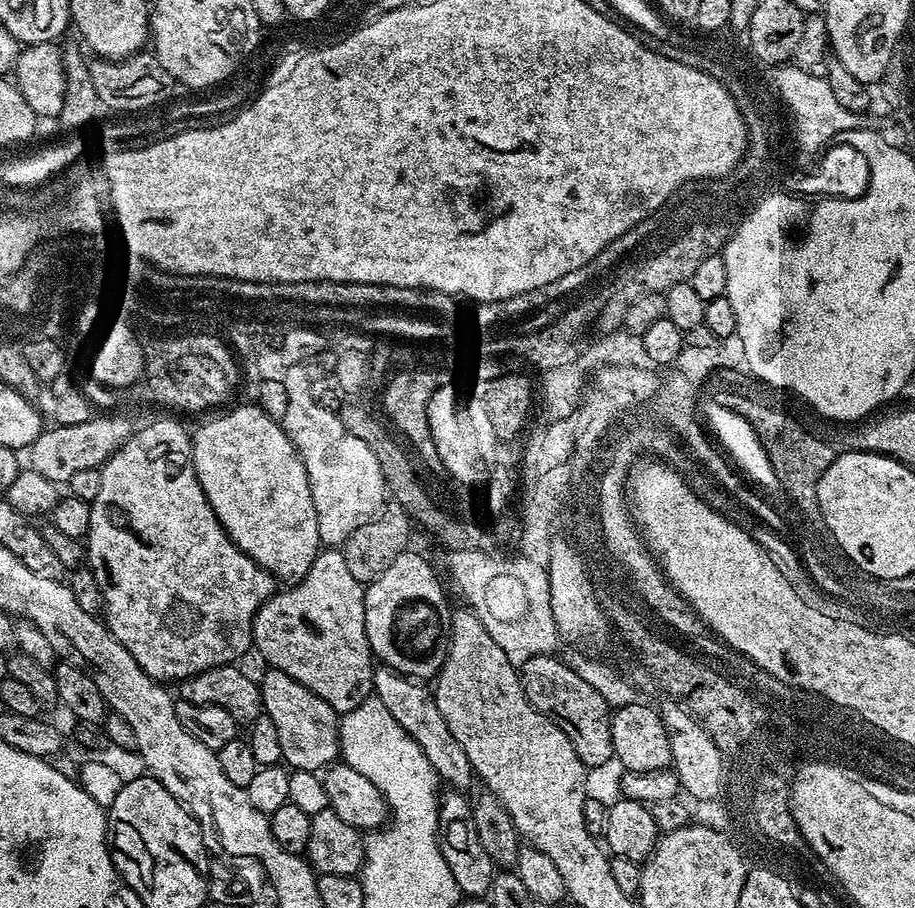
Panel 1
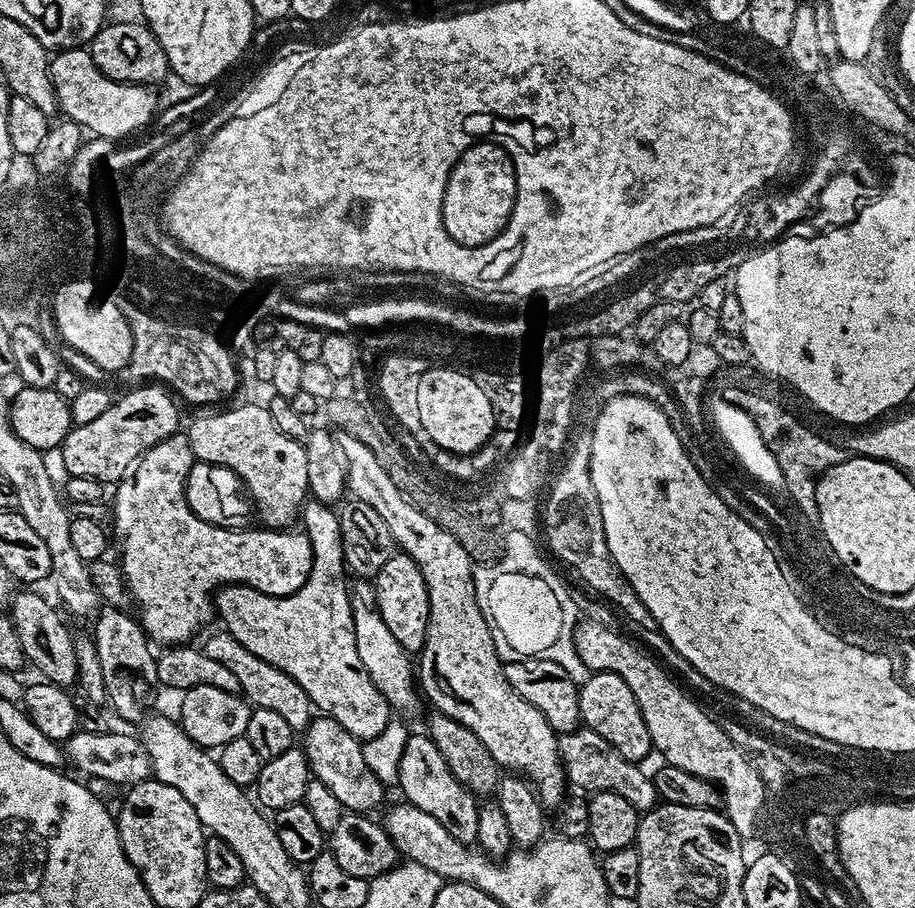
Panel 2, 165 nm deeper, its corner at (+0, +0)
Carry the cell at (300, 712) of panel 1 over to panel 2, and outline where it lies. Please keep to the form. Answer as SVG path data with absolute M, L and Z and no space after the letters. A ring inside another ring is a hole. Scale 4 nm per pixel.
M323 714L317 715L302 732L302 747L308 759L308 771L322 786L334 793L334 798L342 802L350 812L375 813L375 808L384 800L386 785L370 770L364 757L361 741L350 730L342 730L337 720Z

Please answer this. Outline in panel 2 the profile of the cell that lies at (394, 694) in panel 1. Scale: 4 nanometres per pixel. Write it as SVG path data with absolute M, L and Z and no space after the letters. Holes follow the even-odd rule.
M356 578L350 584L350 606L354 614L354 642L358 642L358 659L366 666L366 674L370 674L370 682L378 686L378 694L386 698L389 709L396 712L412 712L422 704L422 696L418 691L418 676L414 671L413 657L390 634L386 622L382 622L382 614L376 601L376 585L371 579Z

